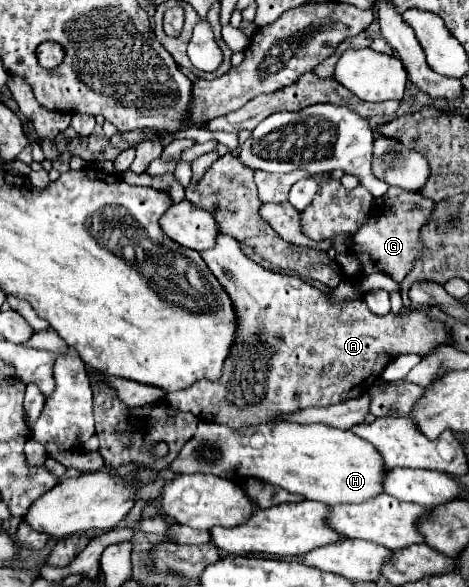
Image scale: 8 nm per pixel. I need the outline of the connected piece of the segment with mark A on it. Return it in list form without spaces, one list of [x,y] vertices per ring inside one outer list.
[[[219,234],[217,244],[211,250],[201,252],[201,258],[235,302],[239,336],[235,338],[235,346],[231,348],[219,382],[203,380],[195,382],[195,386],[189,386],[187,390],[179,390],[177,394],[167,394],[171,406],[187,410],[199,420],[239,428],[247,424],[267,422],[277,414],[297,412],[307,406],[339,404],[365,394],[365,390],[369,390],[379,380],[389,360],[395,360],[401,354],[425,356],[437,346],[453,344],[453,338],[445,330],[445,324],[441,320],[429,318],[419,310],[409,310],[399,316],[393,312],[387,316],[377,316],[361,298],[349,300],[341,308],[331,306],[325,290],[301,280],[299,276],[271,272],[259,266],[241,250],[239,242],[233,236]]]

